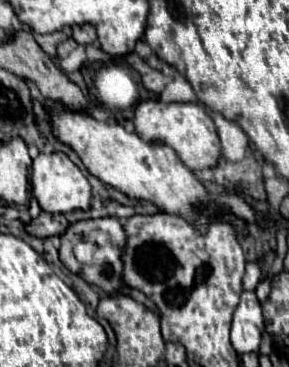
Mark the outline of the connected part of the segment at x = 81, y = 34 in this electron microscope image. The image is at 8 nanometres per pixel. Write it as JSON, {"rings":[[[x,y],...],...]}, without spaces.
{"rings":[[[83,24],[83,26],[73,26],[73,40],[77,44],[93,44],[97,40],[95,28],[91,24]]]}

